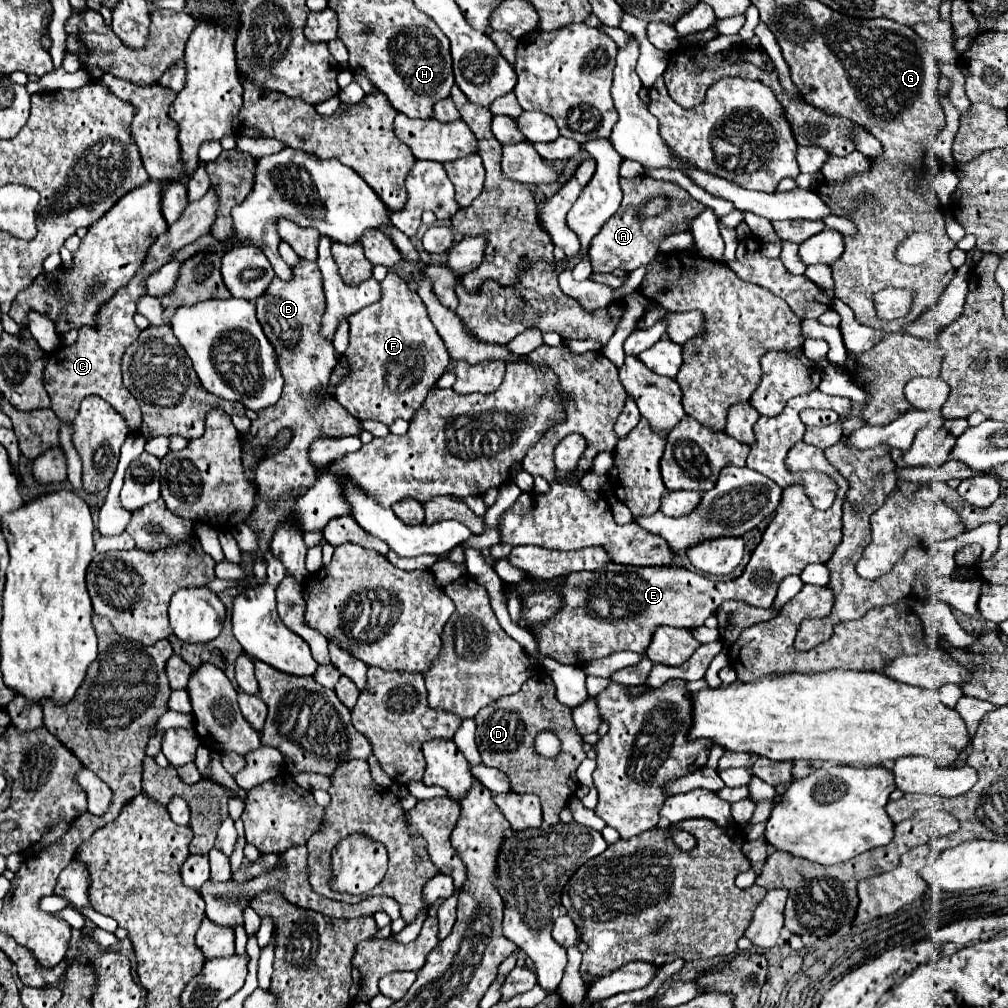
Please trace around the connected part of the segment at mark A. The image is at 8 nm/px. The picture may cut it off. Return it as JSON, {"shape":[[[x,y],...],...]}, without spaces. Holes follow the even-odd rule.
{"shape":[[[639,175],[633,179],[621,179],[619,185],[623,191],[621,207],[613,217],[609,217],[609,221],[603,225],[603,229],[591,243],[589,255],[591,255],[591,265],[593,265],[595,273],[611,273],[617,267],[631,273],[637,267],[649,265],[657,257],[659,243],[665,237],[679,233],[679,231],[687,231],[689,221],[699,217],[703,213],[703,209],[707,209],[703,203],[695,201],[685,189],[681,189],[677,183],[671,183],[671,181],[655,181],[647,175]],[[651,197],[667,197],[669,207],[651,221],[639,221],[637,219],[639,205],[649,201]]]}

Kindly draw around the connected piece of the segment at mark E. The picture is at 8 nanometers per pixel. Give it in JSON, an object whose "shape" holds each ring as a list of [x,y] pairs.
{"shape":[[[799,441],[791,447],[787,465],[793,471],[831,471],[831,477],[839,483],[839,491],[831,509],[817,511],[805,497],[803,487],[787,487],[771,523],[761,537],[761,543],[751,553],[745,571],[733,581],[711,581],[683,567],[629,567],[619,563],[609,563],[601,571],[571,573],[569,577],[561,579],[565,601],[563,609],[551,621],[543,623],[543,629],[539,627],[539,631],[533,631],[541,653],[567,665],[581,665],[581,661],[609,657],[619,651],[645,653],[653,631],[659,625],[685,629],[701,627],[705,619],[715,615],[719,605],[727,599],[745,601],[763,609],[771,607],[783,577],[799,575],[809,563],[827,563],[831,559],[835,547],[841,543],[841,505],[849,489],[849,483],[835,467],[831,467],[831,463],[825,459],[825,453],[819,447],[807,445],[805,441]]]}

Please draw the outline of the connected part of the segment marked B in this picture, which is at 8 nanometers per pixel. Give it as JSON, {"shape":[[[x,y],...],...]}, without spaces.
{"shape":[[[301,259],[297,265],[291,267],[293,277],[291,281],[275,279],[265,289],[261,297],[257,297],[257,319],[267,335],[267,339],[273,343],[279,369],[283,373],[285,385],[281,399],[257,413],[257,419],[253,421],[249,433],[243,439],[243,451],[257,449],[259,445],[267,445],[281,429],[291,429],[293,437],[287,443],[283,451],[279,451],[273,457],[265,457],[257,465],[257,487],[259,495],[265,501],[275,501],[285,495],[303,495],[317,479],[315,467],[309,463],[309,445],[317,437],[347,437],[347,435],[359,435],[361,427],[355,417],[351,417],[337,401],[335,397],[325,397],[319,405],[315,403],[313,393],[327,387],[329,375],[337,363],[333,343],[323,339],[319,335],[321,317],[325,313],[325,293],[323,293],[323,281],[317,263]]]}

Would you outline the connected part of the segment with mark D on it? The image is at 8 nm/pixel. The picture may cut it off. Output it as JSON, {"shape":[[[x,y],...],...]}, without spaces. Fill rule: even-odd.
{"shape":[[[535,673],[525,681],[519,693],[511,697],[497,699],[495,703],[483,707],[475,715],[477,723],[477,749],[483,765],[497,767],[507,773],[511,791],[515,793],[535,793],[541,799],[543,821],[549,825],[559,823],[559,813],[567,807],[569,797],[575,795],[579,781],[575,771],[579,763],[587,757],[583,751],[583,741],[573,725],[571,709],[561,705],[555,697],[555,685],[547,673]],[[541,731],[553,731],[561,741],[561,753],[555,761],[547,761],[535,751],[535,735]]]}

